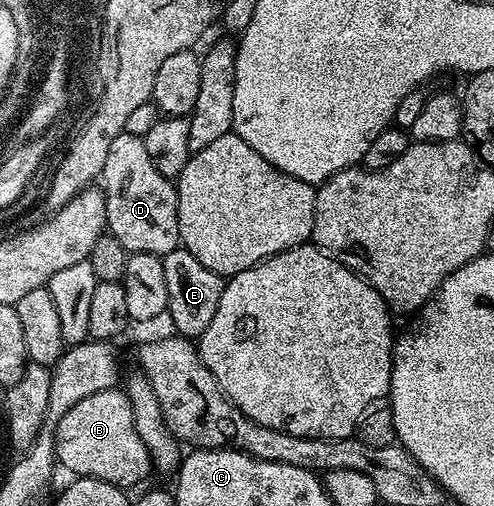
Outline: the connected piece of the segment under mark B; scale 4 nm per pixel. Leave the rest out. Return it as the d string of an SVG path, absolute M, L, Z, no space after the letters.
M113 389L94 393L66 413L54 429L56 433L56 457L61 468L65 467L76 477L101 479L115 487L131 489L140 483L154 468L150 453L134 429L132 403L123 390Z

